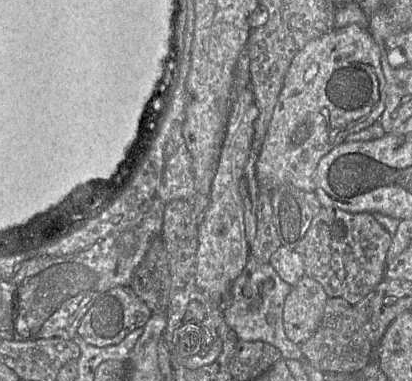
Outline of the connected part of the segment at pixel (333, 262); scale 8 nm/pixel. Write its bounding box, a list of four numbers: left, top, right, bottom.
[294,207,392,306]

